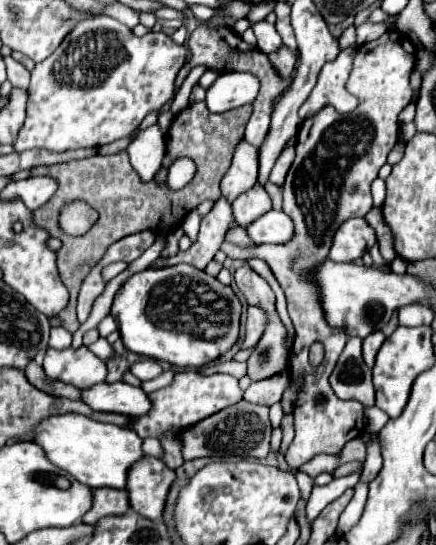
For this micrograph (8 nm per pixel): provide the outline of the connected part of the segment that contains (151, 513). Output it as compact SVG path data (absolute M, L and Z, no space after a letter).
M148 455L138 459L130 467L126 479L130 507L146 519L160 521L166 493L174 479L176 473L172 469L166 469L166 465L160 459Z

